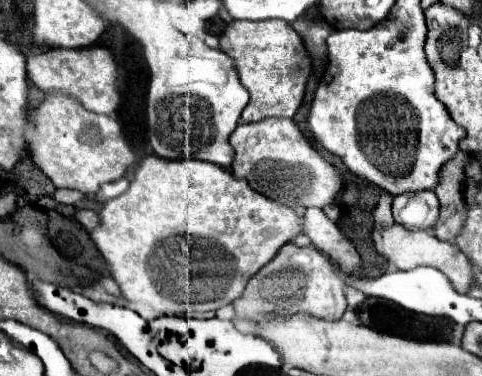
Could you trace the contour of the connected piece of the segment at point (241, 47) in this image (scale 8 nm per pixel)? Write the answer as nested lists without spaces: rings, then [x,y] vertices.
[[[233,20],[223,30],[219,48],[225,54],[235,56],[241,84],[251,96],[241,114],[241,122],[257,122],[271,116],[293,118],[303,100],[305,82],[311,74],[311,58],[299,34],[285,20]]]

